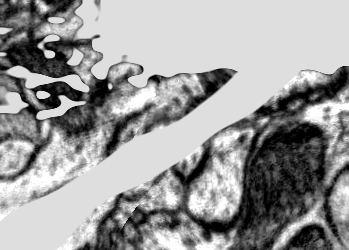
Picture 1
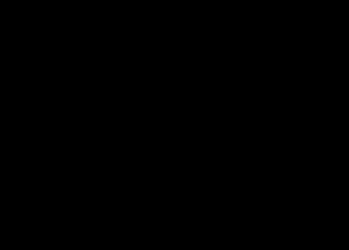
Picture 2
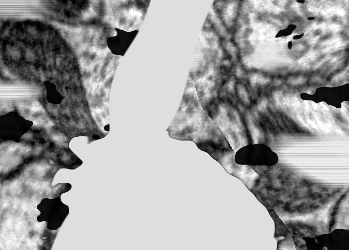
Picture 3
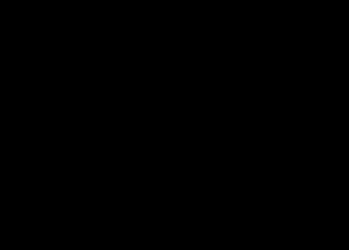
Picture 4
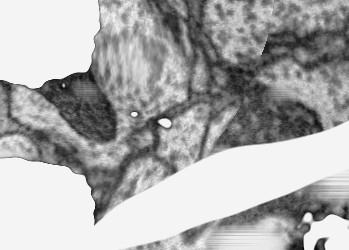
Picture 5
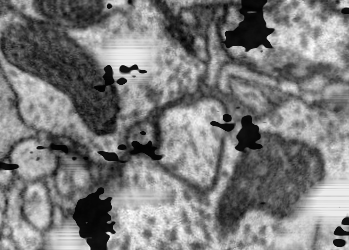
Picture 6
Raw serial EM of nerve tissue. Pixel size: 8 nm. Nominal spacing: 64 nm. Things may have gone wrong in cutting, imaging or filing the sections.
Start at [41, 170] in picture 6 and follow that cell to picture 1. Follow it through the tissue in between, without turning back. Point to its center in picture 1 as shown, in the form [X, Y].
[8, 157]

